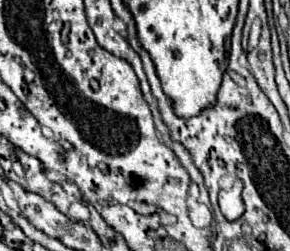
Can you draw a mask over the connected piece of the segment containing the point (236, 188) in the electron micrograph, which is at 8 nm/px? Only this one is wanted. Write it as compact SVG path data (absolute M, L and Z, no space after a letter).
M236 178L230 190L220 190L218 204L226 220L234 222L244 214L244 200L242 200L242 182Z

